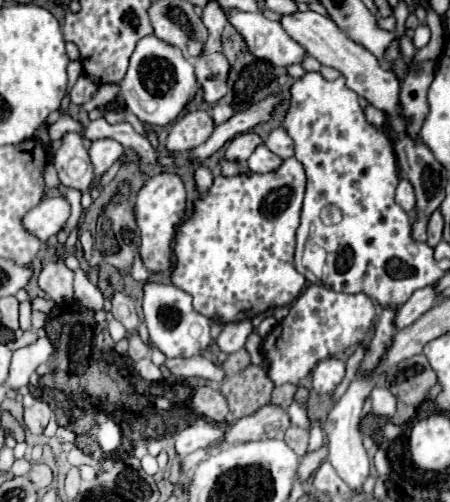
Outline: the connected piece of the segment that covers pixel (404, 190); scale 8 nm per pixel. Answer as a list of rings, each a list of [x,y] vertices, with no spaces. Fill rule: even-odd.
[[[402,179],[398,189],[396,189],[396,203],[404,209],[404,211],[412,211],[416,207],[416,195],[414,195],[414,187],[408,179]]]

